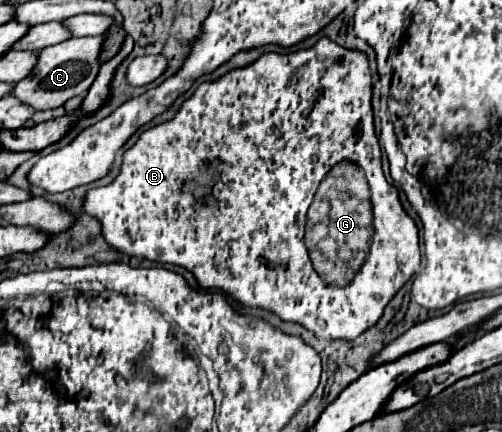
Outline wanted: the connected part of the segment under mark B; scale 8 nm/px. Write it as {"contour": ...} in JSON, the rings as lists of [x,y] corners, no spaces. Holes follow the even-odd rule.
{"contour":[[[321,37],[315,47],[301,49],[293,55],[263,53],[245,67],[233,69],[215,81],[201,83],[195,93],[181,103],[173,119],[143,131],[137,143],[125,151],[115,181],[85,193],[83,211],[99,219],[103,239],[125,255],[181,265],[193,273],[201,289],[221,289],[241,307],[267,309],[281,321],[299,323],[317,339],[353,341],[353,337],[359,337],[379,321],[391,297],[421,271],[417,223],[403,209],[397,187],[387,183],[381,169],[381,147],[373,125],[371,93],[373,79],[367,55],[357,49],[341,47],[329,37]],[[215,157],[221,159],[219,181],[209,181],[207,185],[213,189],[217,207],[199,205],[189,209],[193,199],[181,195],[183,183],[197,179],[199,185],[205,185],[203,163]],[[341,159],[351,159],[365,169],[371,187],[375,235],[371,253],[355,279],[347,287],[329,287],[309,261],[303,233],[305,215],[321,179]]]}

